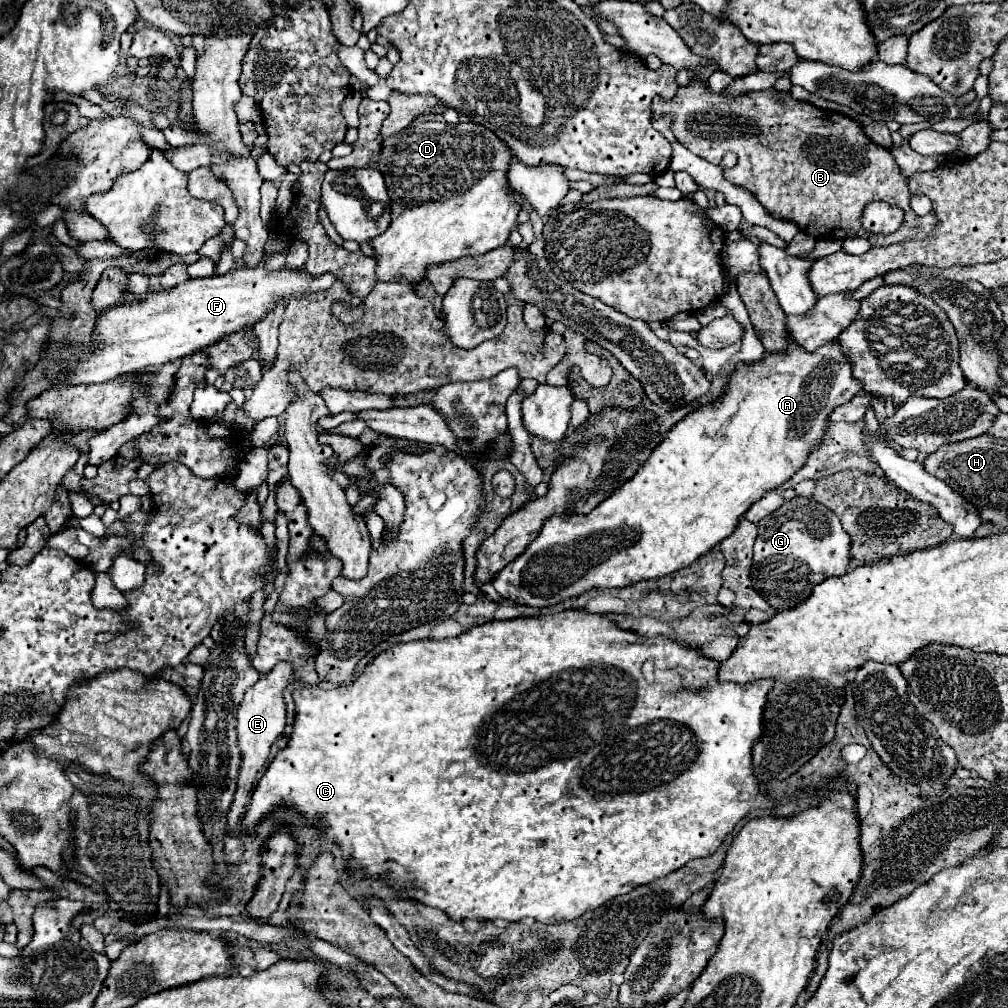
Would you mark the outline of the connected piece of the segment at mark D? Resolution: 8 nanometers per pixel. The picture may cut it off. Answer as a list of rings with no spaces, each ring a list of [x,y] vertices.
[[[425,120],[425,122],[417,122],[405,130],[401,130],[399,134],[395,136],[389,136],[383,144],[383,150],[381,150],[381,158],[379,158],[379,164],[377,168],[383,172],[385,176],[385,184],[387,184],[387,190],[389,190],[389,196],[391,196],[391,224],[389,228],[379,234],[371,246],[375,248],[377,252],[377,280],[383,280],[383,282],[393,282],[397,280],[399,276],[405,276],[407,280],[411,282],[421,282],[423,280],[423,272],[429,264],[441,264],[441,262],[449,262],[449,260],[457,260],[461,256],[477,256],[477,254],[485,254],[489,250],[495,250],[499,246],[505,246],[507,240],[509,240],[509,232],[517,226],[517,214],[521,210],[521,202],[523,198],[519,194],[515,194],[515,190],[511,190],[509,186],[509,180],[507,180],[507,172],[509,172],[509,166],[515,162],[517,158],[511,154],[509,146],[499,140],[499,136],[495,136],[495,132],[489,132],[487,128],[475,124],[475,122],[457,122],[457,124],[447,124],[447,122],[435,122],[435,120]]]

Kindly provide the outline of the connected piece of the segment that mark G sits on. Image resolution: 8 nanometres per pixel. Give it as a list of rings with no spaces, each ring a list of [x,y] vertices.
[[[793,498],[777,508],[767,520],[759,522],[751,566],[753,588],[777,612],[795,608],[807,600],[813,588],[827,576],[845,574],[849,568],[849,534],[841,528],[839,518],[815,498]]]

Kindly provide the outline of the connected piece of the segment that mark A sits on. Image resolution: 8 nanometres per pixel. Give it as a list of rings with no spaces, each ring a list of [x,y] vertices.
[[[795,342],[791,344],[791,348],[787,350],[787,356],[771,356],[767,354],[761,362],[755,364],[741,364],[737,368],[737,372],[731,376],[731,382],[725,390],[725,394],[715,400],[709,406],[701,406],[699,410],[695,410],[693,414],[685,416],[681,422],[677,422],[661,440],[661,444],[651,452],[651,456],[647,458],[647,462],[635,472],[633,478],[629,478],[625,484],[621,484],[621,488],[617,488],[607,500],[603,500],[593,512],[589,514],[575,514],[575,516],[567,516],[567,518],[549,518],[543,524],[543,530],[539,532],[539,536],[527,546],[527,550],[523,554],[519,554],[515,560],[511,560],[493,580],[495,590],[501,594],[501,598],[505,600],[513,600],[513,602],[521,602],[525,606],[553,606],[559,604],[567,598],[577,598],[579,594],[591,590],[591,588],[621,588],[621,586],[631,586],[635,582],[641,580],[651,580],[651,578],[661,578],[667,576],[671,572],[677,572],[679,568],[687,568],[691,566],[697,558],[705,556],[711,548],[715,548],[723,538],[727,538],[733,528],[739,524],[739,518],[749,510],[749,506],[757,500],[763,498],[763,494],[767,494],[773,488],[779,488],[785,480],[789,480],[803,464],[807,458],[807,452],[811,452],[811,448],[819,442],[819,436],[823,436],[823,428],[827,426],[827,412],[831,412],[831,408],[845,404],[847,400],[851,400],[851,396],[855,396],[859,392],[859,382],[851,376],[851,364],[847,364],[847,356],[843,356],[839,342],[829,342],[823,344],[821,348],[817,348],[813,354],[811,352],[803,352],[803,348],[799,348]]]

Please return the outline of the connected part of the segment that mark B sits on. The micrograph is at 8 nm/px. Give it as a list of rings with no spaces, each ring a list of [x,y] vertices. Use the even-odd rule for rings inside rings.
[[[693,80],[687,86],[679,86],[677,94],[671,100],[663,100],[657,96],[653,100],[653,118],[661,118],[669,114],[673,118],[671,132],[675,138],[689,148],[699,158],[705,158],[711,164],[721,164],[727,152],[737,156],[737,164],[733,168],[725,168],[723,176],[745,190],[749,190],[767,212],[775,218],[789,220],[799,226],[801,232],[815,236],[815,240],[845,240],[851,236],[865,236],[871,246],[891,246],[903,240],[925,240],[931,236],[933,228],[937,226],[935,212],[925,216],[917,216],[909,206],[909,186],[907,176],[903,176],[901,168],[897,166],[891,150],[875,144],[863,132],[863,126],[839,112],[821,110],[809,102],[799,102],[789,96],[789,92],[749,92],[739,96],[729,96],[725,92],[711,92],[707,82]],[[883,200],[887,204],[899,206],[905,212],[905,220],[893,236],[871,236],[859,224],[859,214],[867,202]]]

